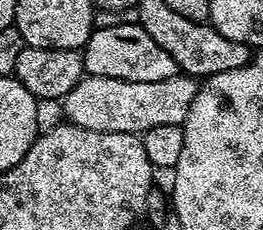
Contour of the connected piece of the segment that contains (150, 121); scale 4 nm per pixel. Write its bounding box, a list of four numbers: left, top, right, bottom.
[63,72,198,136]

